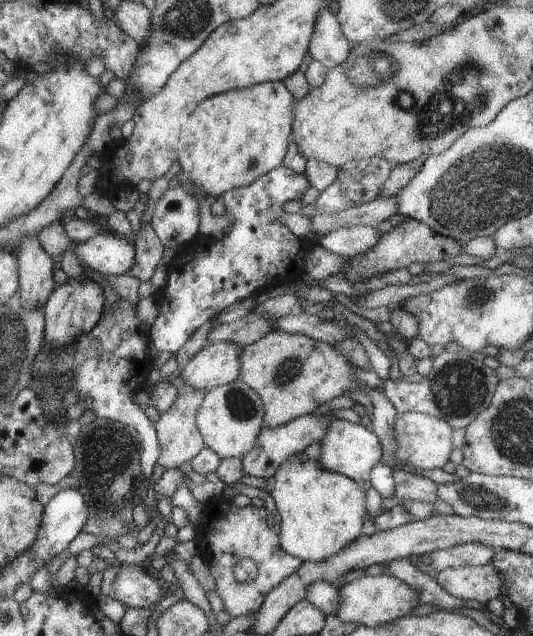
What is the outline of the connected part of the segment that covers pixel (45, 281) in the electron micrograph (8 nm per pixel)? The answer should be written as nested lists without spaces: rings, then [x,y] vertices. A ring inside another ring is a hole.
[[[27,234],[18,241],[18,272],[21,305],[25,309],[41,306],[55,285],[51,279],[53,263],[38,242],[37,235]]]

